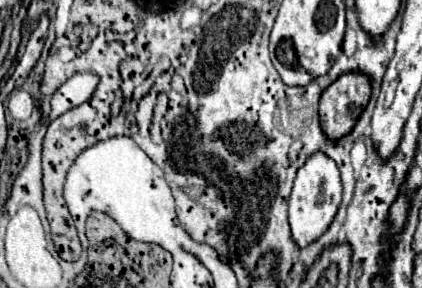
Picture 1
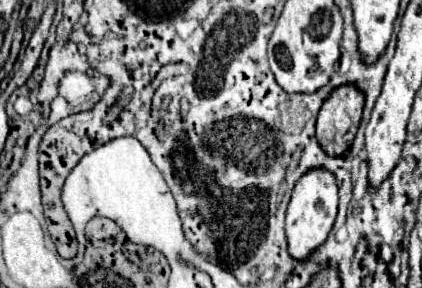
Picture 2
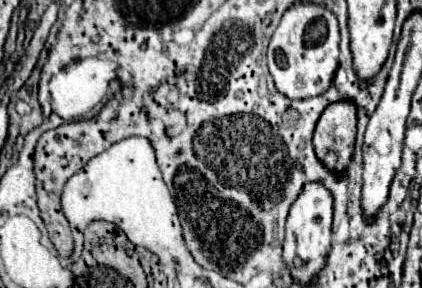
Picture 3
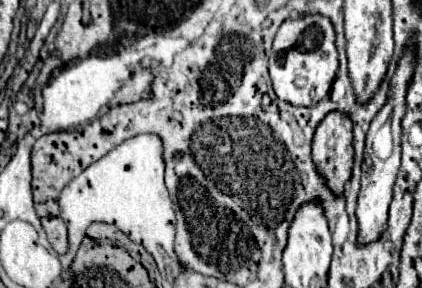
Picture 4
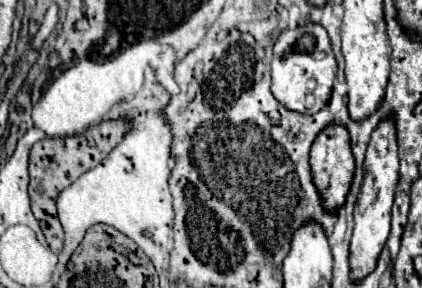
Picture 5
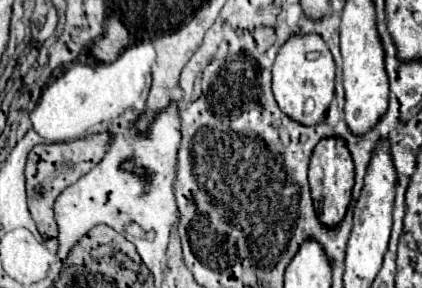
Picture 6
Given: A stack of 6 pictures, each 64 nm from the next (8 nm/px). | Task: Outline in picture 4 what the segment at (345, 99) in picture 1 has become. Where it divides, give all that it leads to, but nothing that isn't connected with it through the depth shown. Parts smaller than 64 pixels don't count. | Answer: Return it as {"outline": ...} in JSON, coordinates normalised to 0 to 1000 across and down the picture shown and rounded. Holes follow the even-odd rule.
{"outline":[[[777,389],[739,486],[739,556],[787,667],[810,667],[839,569],[834,417],[815,389]]]}

